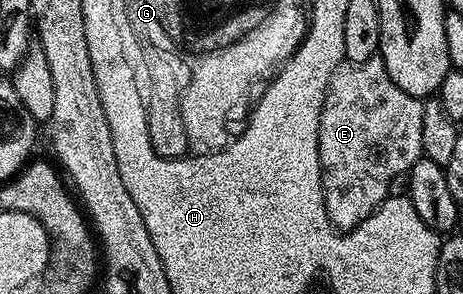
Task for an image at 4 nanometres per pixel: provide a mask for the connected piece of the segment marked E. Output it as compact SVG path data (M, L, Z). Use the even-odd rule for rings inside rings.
M381 56L364 59L364 63L343 59L336 71L332 71L318 128L318 168L320 184L324 187L326 219L335 230L349 231L364 223L364 219L371 217L390 196L388 183L392 183L392 178L409 173L410 168L418 162L422 156L422 107L423 102L419 98L408 95L408 91L400 91L400 87L392 83Z

